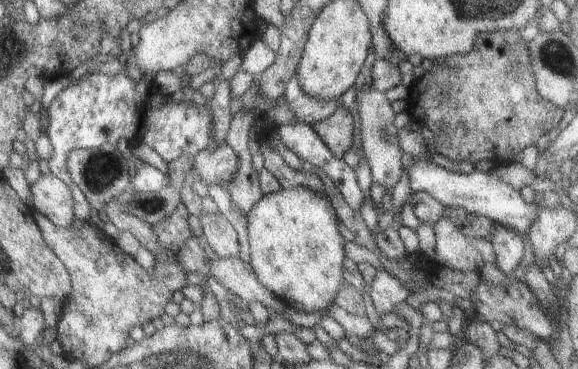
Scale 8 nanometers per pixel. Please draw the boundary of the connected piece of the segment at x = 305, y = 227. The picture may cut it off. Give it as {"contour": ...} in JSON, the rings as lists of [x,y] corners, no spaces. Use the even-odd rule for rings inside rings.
{"contour":[[[302,186],[279,188],[271,194],[262,195],[245,215],[246,237],[250,250],[248,263],[255,278],[269,292],[304,313],[325,310],[343,281],[341,265],[344,257],[344,240],[337,231],[339,222],[328,198]]]}

